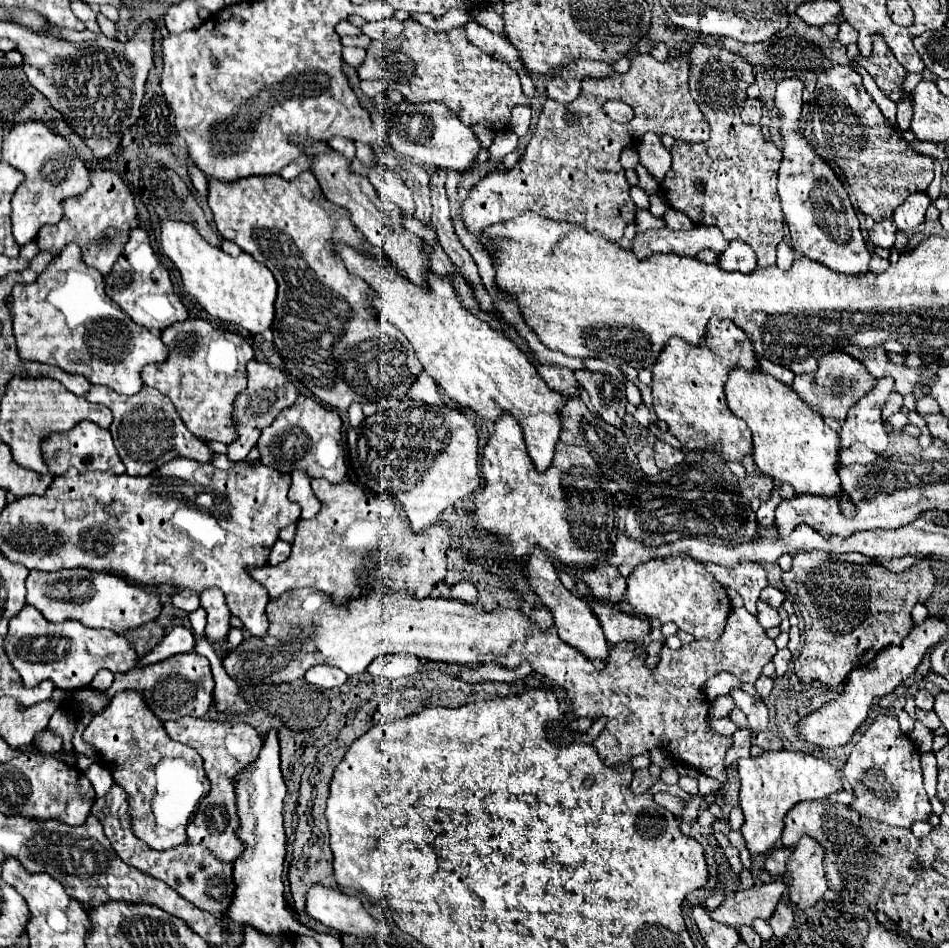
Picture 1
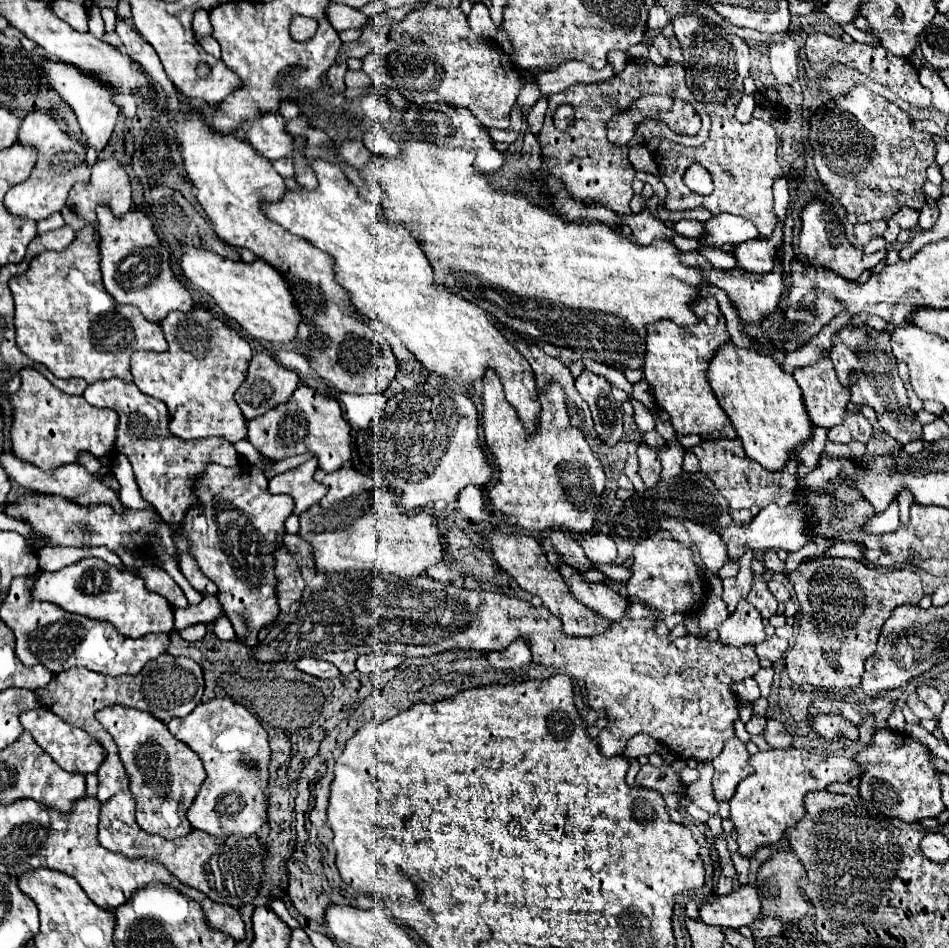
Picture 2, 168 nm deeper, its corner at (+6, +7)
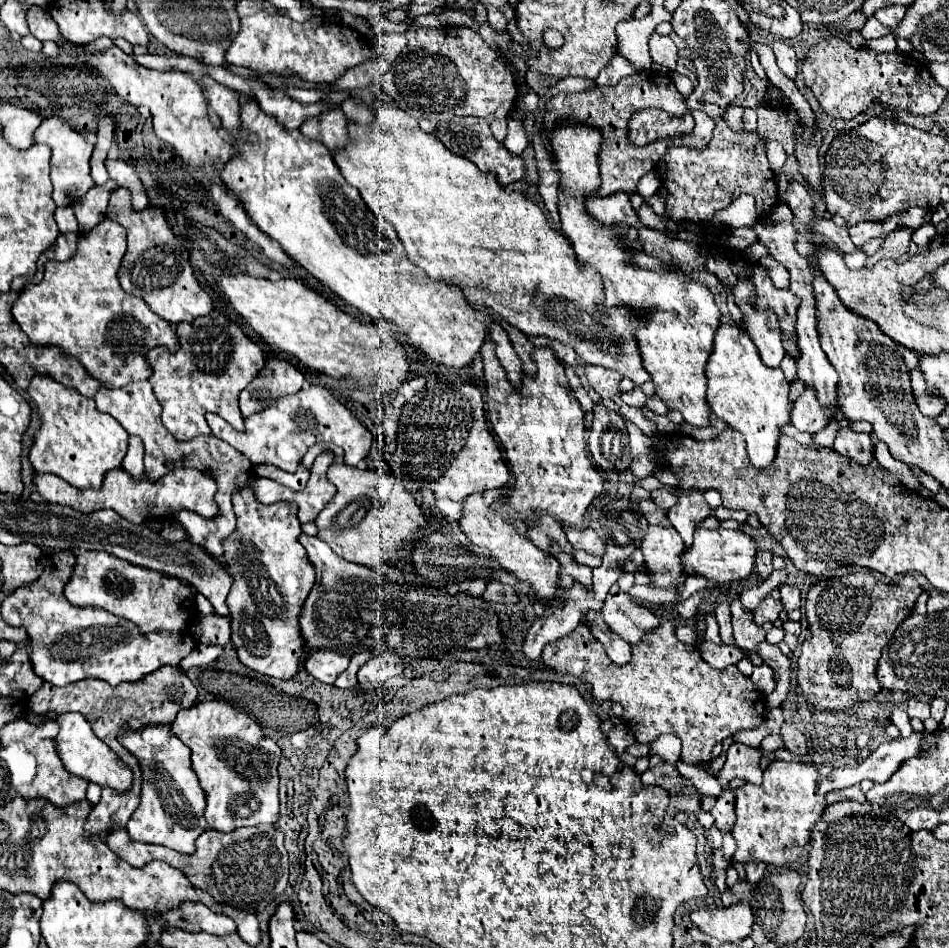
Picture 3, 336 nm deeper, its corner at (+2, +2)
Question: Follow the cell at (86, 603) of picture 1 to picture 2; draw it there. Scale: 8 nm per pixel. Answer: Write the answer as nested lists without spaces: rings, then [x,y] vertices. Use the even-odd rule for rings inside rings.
[[[81,558],[79,562],[65,566],[57,572],[41,572],[33,586],[37,600],[53,602],[67,612],[77,612],[87,618],[107,620],[121,634],[141,638],[149,632],[171,632],[173,630],[173,606],[159,594],[147,590],[145,580],[129,570],[107,564],[101,558]]]

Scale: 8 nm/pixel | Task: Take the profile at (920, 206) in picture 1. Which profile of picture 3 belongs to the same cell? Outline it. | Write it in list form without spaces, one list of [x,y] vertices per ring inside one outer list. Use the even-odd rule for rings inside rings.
[[[897,227],[895,231],[891,231],[885,237],[883,245],[871,257],[867,257],[865,267],[873,267],[879,259],[899,259],[901,255],[907,253],[911,237],[913,237],[913,229],[911,227]]]

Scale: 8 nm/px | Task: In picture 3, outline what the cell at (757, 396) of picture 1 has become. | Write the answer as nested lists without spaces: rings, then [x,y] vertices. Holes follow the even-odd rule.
[[[721,323],[715,335],[715,347],[707,361],[707,401],[711,411],[729,427],[737,429],[747,441],[747,453],[757,469],[767,469],[777,457],[777,441],[781,427],[791,421],[789,381],[781,369],[767,367],[753,341],[741,333],[739,327]]]

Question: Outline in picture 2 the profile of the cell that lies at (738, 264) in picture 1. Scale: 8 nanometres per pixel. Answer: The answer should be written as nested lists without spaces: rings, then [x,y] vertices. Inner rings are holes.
[[[776,224],[773,236],[763,238],[763,240],[749,240],[749,242],[741,242],[735,246],[735,260],[739,264],[739,268],[743,268],[745,272],[751,274],[767,274],[773,270],[775,260],[777,260],[777,252],[783,239],[783,224]]]

